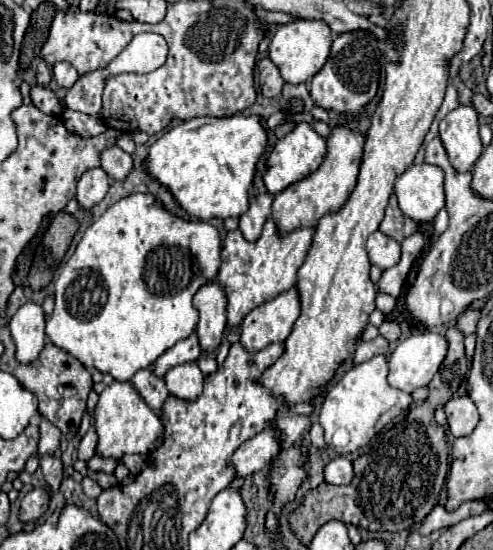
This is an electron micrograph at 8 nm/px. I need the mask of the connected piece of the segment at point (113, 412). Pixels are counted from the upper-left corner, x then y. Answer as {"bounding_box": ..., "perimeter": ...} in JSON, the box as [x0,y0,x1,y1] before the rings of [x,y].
{"bounding_box":[94,383,164,457],"perimeter":[[[112,383],[100,393],[100,401],[94,409],[94,429],[98,435],[98,445],[96,453],[100,457],[122,457],[128,453],[140,453],[140,455],[150,455],[162,445],[162,435],[164,427],[162,421],[148,405],[144,399],[132,389],[130,383]]]}

